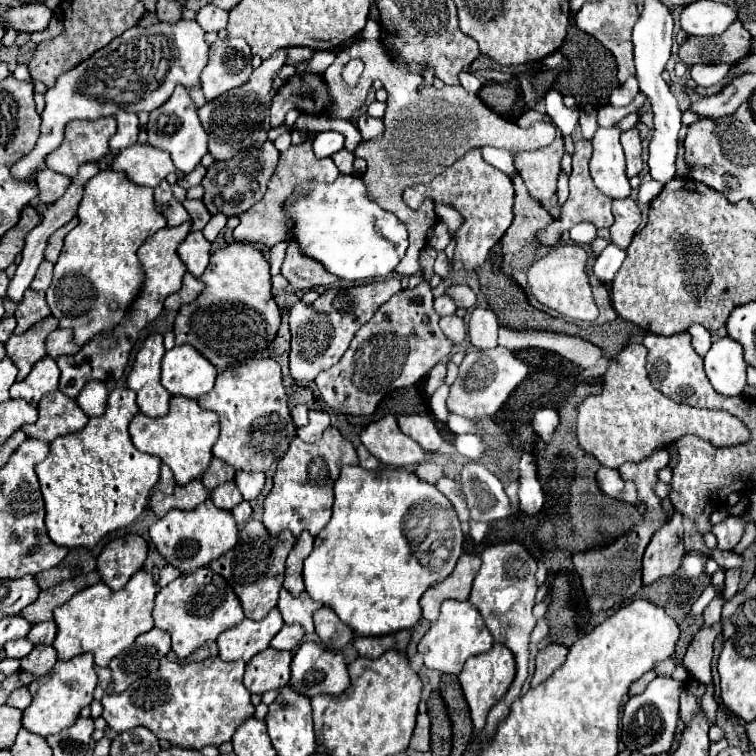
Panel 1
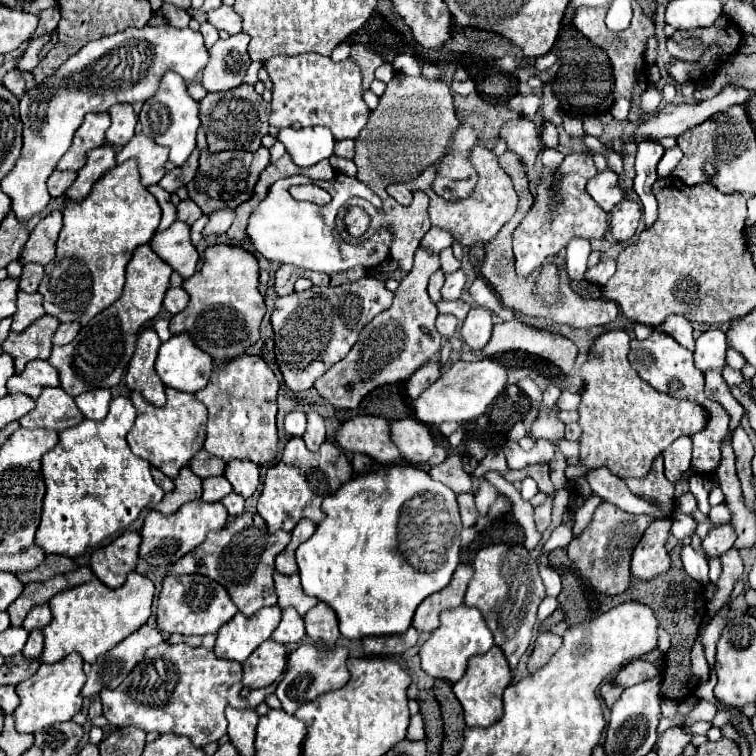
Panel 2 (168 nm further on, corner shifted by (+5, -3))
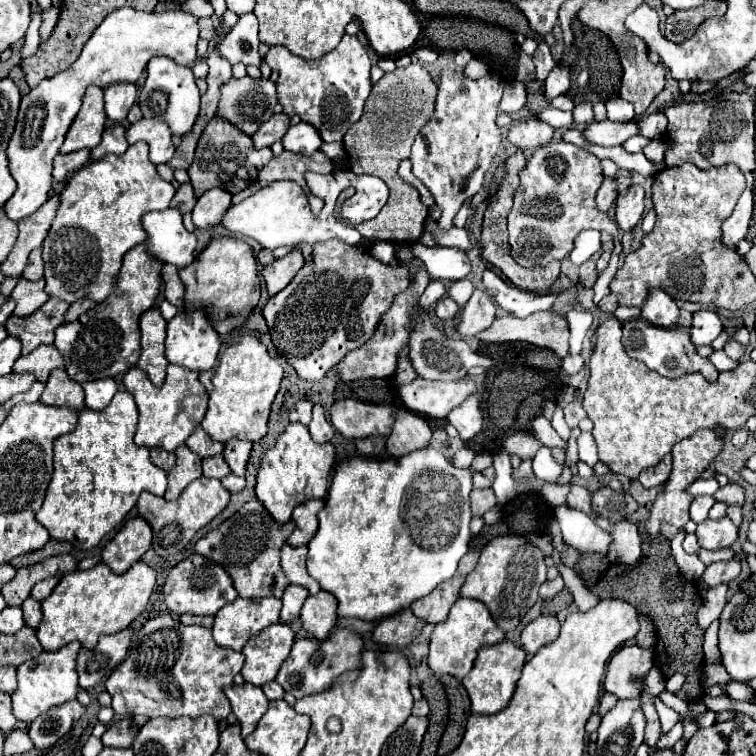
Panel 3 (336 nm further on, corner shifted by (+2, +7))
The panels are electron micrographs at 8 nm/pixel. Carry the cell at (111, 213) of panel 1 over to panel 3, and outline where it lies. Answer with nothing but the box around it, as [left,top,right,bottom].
[42,142,176,304]

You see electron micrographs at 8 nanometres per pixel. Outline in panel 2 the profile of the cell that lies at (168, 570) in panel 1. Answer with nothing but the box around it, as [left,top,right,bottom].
[169,512,289,616]

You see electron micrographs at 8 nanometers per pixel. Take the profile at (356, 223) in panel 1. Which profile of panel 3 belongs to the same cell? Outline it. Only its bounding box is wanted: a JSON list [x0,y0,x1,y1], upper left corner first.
[222,170,382,250]

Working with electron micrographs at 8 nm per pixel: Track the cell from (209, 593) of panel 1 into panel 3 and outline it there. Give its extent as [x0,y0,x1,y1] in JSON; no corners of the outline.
[164,554,238,616]

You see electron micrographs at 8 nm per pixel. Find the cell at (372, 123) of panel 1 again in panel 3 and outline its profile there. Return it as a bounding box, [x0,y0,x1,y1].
[264,34,370,142]

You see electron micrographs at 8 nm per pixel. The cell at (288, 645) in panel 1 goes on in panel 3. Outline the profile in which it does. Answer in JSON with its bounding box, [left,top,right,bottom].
[280,586,308,624]

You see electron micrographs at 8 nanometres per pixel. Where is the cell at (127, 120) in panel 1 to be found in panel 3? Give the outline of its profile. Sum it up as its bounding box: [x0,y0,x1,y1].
[104,84,136,124]

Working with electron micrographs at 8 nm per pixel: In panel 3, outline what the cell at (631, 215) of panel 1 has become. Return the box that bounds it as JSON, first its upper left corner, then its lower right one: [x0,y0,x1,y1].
[616,186,644,232]

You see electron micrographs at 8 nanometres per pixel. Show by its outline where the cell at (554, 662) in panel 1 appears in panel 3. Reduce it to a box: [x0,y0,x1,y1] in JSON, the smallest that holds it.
[522,616,560,654]

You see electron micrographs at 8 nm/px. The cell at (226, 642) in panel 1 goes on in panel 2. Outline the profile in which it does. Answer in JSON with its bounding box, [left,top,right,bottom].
[215,606,281,662]

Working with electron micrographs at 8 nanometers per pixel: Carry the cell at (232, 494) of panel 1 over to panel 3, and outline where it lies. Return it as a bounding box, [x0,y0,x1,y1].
[202,456,230,480]

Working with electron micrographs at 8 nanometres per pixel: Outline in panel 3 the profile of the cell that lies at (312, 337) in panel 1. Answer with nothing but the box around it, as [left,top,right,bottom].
[262,242,410,380]

